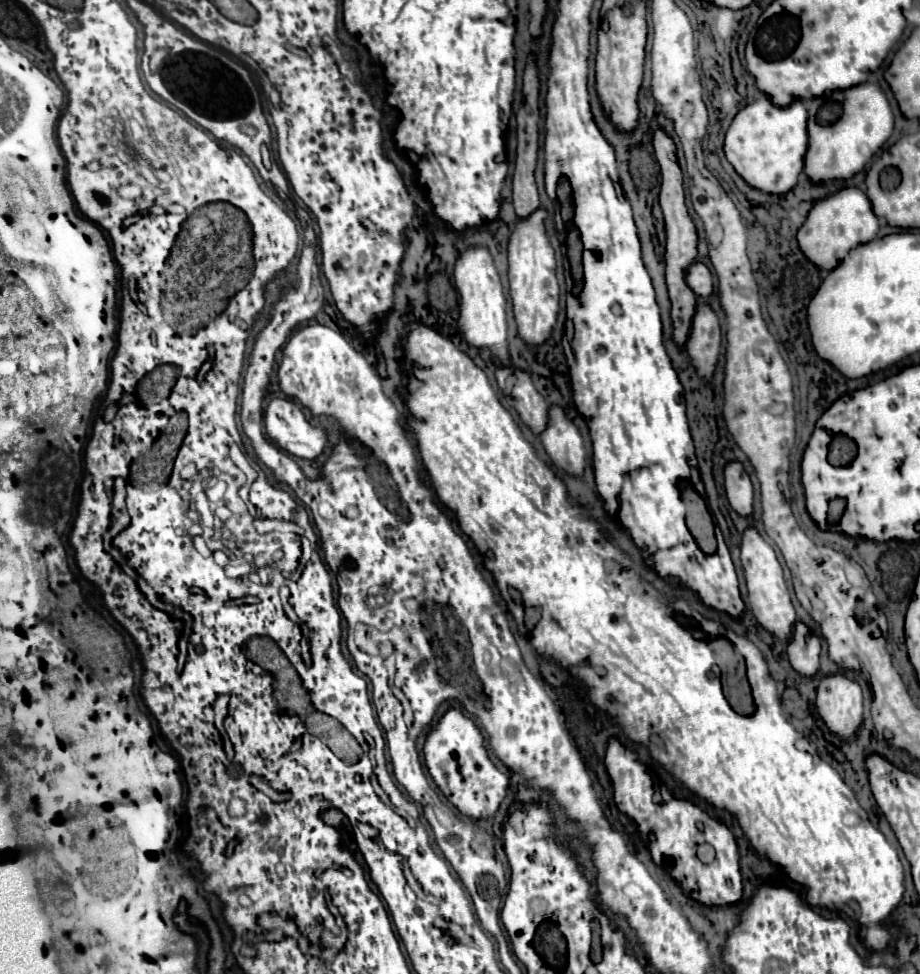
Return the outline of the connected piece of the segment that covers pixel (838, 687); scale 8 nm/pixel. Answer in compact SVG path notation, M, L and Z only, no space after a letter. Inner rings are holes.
M824 675L816 707L826 727L842 739L852 739L862 723L862 689L848 675Z

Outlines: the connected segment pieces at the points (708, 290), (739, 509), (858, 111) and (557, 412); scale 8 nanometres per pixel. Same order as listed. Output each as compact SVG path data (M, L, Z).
M696 261L694 265L690 265L690 273L686 275L686 283L690 285L690 289L694 289L694 293L698 297L710 297L714 293L714 281L712 281L712 273L708 271L708 267L700 261Z
M728 461L724 467L724 485L732 509L738 515L752 513L752 483L740 461Z
M860 83L844 91L832 91L806 101L810 145L806 153L806 175L814 181L848 179L888 141L894 129L894 113L884 91L876 83Z
M550 405L548 417L550 421L546 429L540 433L546 453L560 469L572 475L582 475L586 453L578 427L566 417L566 411L560 405Z

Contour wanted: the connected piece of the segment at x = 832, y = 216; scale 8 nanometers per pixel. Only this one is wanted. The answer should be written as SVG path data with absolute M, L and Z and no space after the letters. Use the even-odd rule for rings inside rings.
M842 187L840 191L814 201L806 223L798 229L798 243L804 255L816 267L830 271L842 263L842 257L846 257L846 253L854 249L854 245L872 241L876 233L878 233L878 217L872 211L868 195L858 187Z

